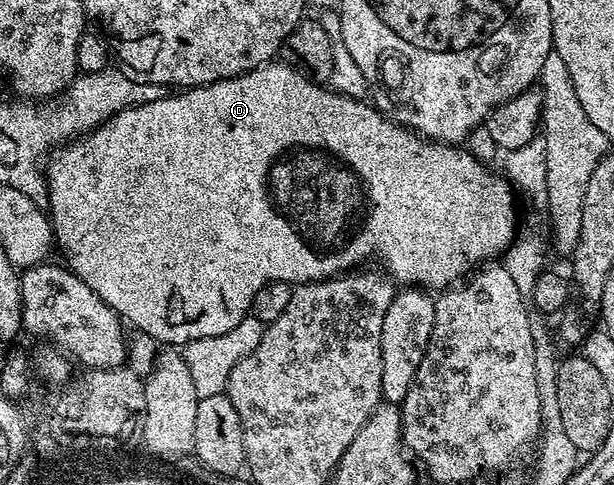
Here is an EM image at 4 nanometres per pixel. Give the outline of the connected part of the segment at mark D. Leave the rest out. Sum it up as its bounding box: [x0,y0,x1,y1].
[45,60,516,348]

